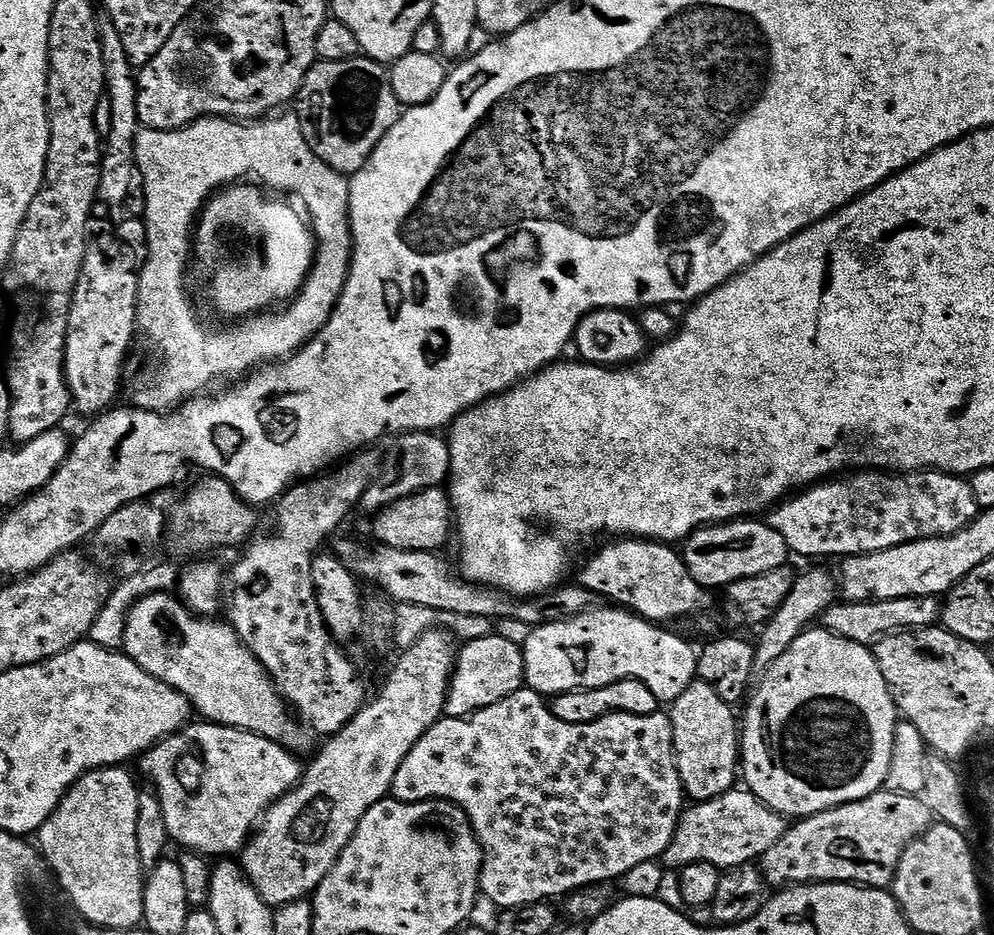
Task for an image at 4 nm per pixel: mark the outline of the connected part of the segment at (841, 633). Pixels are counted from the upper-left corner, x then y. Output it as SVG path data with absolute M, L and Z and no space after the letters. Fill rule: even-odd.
M911 596L893 600L873 600L870 604L837 602L825 610L822 626L827 632L850 642L875 646L885 636L895 636L897 632L931 628L941 619L942 604L935 596Z

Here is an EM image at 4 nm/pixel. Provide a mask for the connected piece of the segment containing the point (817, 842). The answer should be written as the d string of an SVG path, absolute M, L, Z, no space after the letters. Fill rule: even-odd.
M878 791L865 800L843 804L813 816L797 819L788 827L786 834L770 846L770 850L758 861L763 879L773 884L773 889L783 890L798 884L859 884L866 888L887 889L896 877L898 862L906 846L910 846L932 827L934 818L920 796L907 796Z

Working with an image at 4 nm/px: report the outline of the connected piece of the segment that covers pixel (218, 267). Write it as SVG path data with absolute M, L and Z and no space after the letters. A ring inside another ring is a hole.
M236 186L214 197L200 216L198 230L200 238L192 276L200 285L203 296L214 302L215 308L222 314L254 314L290 297L294 292L294 284L305 280L314 260L314 240L299 214L284 202L270 200L252 186ZM253 232L257 244L264 245L264 266L254 266L253 262L260 258L254 248L234 253L234 240L250 236Z

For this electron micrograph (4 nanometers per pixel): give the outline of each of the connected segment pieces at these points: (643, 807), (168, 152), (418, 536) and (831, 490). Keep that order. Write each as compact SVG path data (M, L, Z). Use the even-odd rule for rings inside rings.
M527 686L510 694L510 698L502 698L502 702L494 702L494 706L478 710L473 716L441 718L433 728L426 730L426 734L422 734L414 750L406 754L402 766L398 766L398 774L394 774L391 795L407 804L421 804L424 800L449 800L467 814L484 855L480 871L480 891L483 899L497 904L497 909L500 910L552 902L555 901L555 896L564 898L569 894L591 889L593 886L604 886L600 884L606 883L607 880L616 880L619 876L650 863L651 860L659 861L666 846L670 846L674 830L686 808L684 787L676 765L676 751L672 748L671 715L664 713L663 716L663 711L660 710L649 716L615 712L589 724L558 722L545 697Z
M276 114L271 118L261 118L255 122L241 122L239 120L225 120L223 118L205 118L197 123L189 124L186 128L179 128L176 132L159 132L153 128L141 127L136 133L136 161L140 167L140 173L144 179L144 229L148 231L148 257L144 263L144 268L140 272L140 281L138 282L138 304L136 305L136 327L139 335L144 336L144 344L152 351L153 364L145 370L140 376L140 381L136 384L136 400L135 407L146 410L147 412L163 412L171 413L180 407L181 404L199 397L201 394L207 393L211 384L216 384L219 380L232 380L228 382L239 382L249 374L256 371L257 368L273 362L283 362L289 356L293 356L296 351L308 341L312 340L322 330L322 326L326 326L326 322L330 318L330 314L334 310L334 306L338 302L338 298L342 294L342 290L348 284L348 269L352 267L352 225L348 215L348 186L349 181L340 173L335 172L330 166L326 166L326 162L322 162L314 154L314 150L310 150L310 146L306 142L306 138L300 132L300 123L298 118L292 114L288 116L280 116L284 114ZM247 176L257 176L264 184L269 184L272 188L277 188L280 192L300 192L300 196L304 200L308 200L308 212L314 216L316 224L316 232L320 235L320 253L316 256L316 265L312 268L312 273L308 276L308 281L304 284L304 289L300 292L300 297L293 302L292 308L284 308L281 312L268 312L265 316L252 316L249 320L244 320L241 324L236 324L233 328L224 328L221 332L215 332L212 328L207 328L200 321L200 316L196 313L194 305L188 301L188 288L184 285L184 267L188 264L188 235L192 232L192 219L200 212L200 207L211 198L212 192L216 192L219 188L224 188L227 184L232 184L235 180L244 180Z
M443 487L427 488L424 492L416 492L412 496L394 502L389 508L381 508L371 517L372 532L376 535L375 543L394 550L410 550L411 552L441 551L440 547L447 542L454 528L454 517L450 501Z
M860 470L785 499L767 513L766 523L782 534L789 553L847 558L890 550L915 540L952 536L977 515L971 483L959 475L935 470L907 474Z

